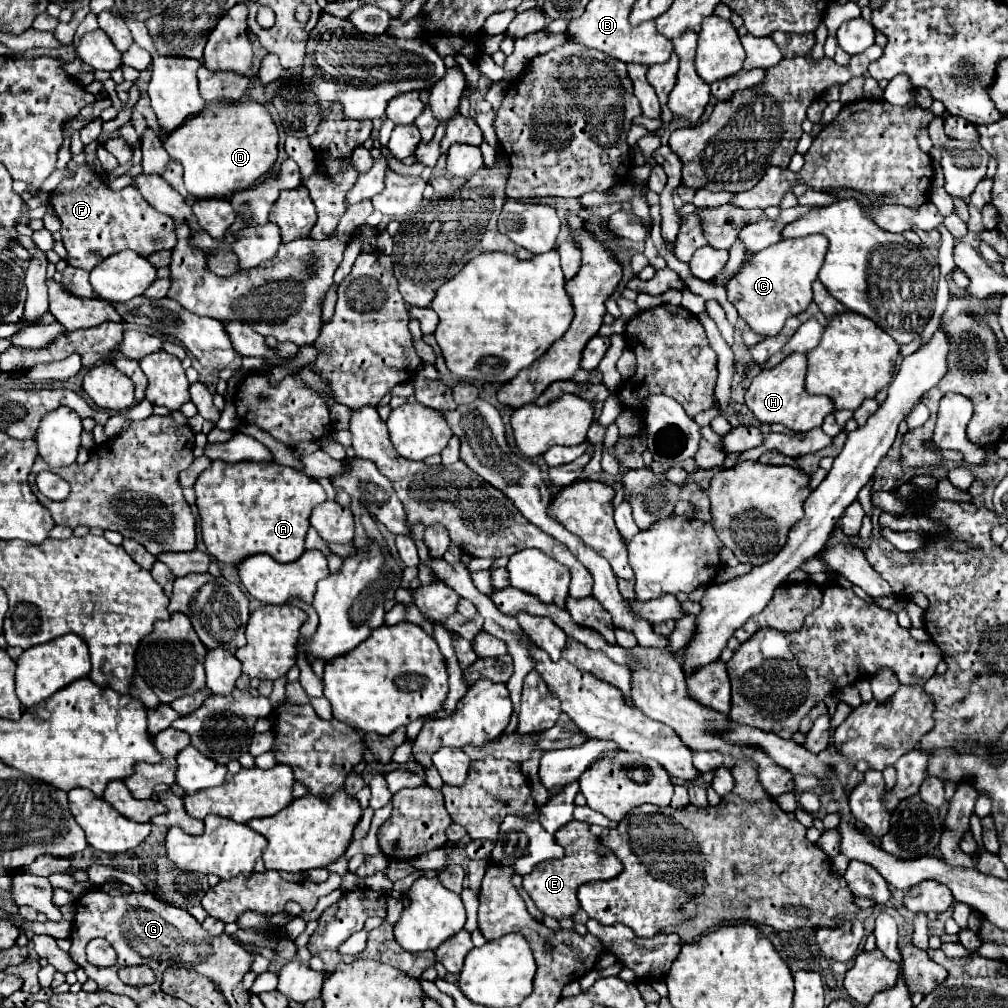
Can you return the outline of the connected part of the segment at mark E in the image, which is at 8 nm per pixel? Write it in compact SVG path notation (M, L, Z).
M572 819L564 827L556 831L556 841L562 843L566 849L566 855L562 859L550 859L538 863L530 875L524 877L524 891L530 895L534 905L544 913L554 919L562 917L572 917L578 911L578 899L576 891L582 883L586 881L596 881L596 879L614 879L616 875L622 873L622 863L620 859L606 847L602 845L592 833L590 825Z

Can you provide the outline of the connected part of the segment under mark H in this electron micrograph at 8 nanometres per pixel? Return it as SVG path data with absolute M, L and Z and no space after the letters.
M794 353L778 363L774 369L764 369L754 377L746 391L746 405L760 423L780 423L794 431L810 431L820 427L824 417L834 413L834 401L826 395L810 395L804 387L806 379L806 355Z

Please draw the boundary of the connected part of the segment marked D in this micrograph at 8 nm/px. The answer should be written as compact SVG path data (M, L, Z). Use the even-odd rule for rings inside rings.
M248 99L240 105L212 101L206 109L168 135L164 149L184 167L184 185L196 197L224 197L254 185L278 157L278 129L268 109Z

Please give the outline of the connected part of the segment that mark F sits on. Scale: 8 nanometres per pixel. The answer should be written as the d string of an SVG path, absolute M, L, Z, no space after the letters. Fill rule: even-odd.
M70 161L66 169L74 171L74 177L62 179L58 187L50 191L48 203L62 221L60 233L62 233L62 243L66 247L68 265L92 271L106 257L120 253L124 249L132 249L142 257L150 257L152 253L158 253L162 249L172 249L176 245L174 221L164 213L150 209L150 205L146 205L146 201L134 189L134 185L122 191L112 191L86 165Z

